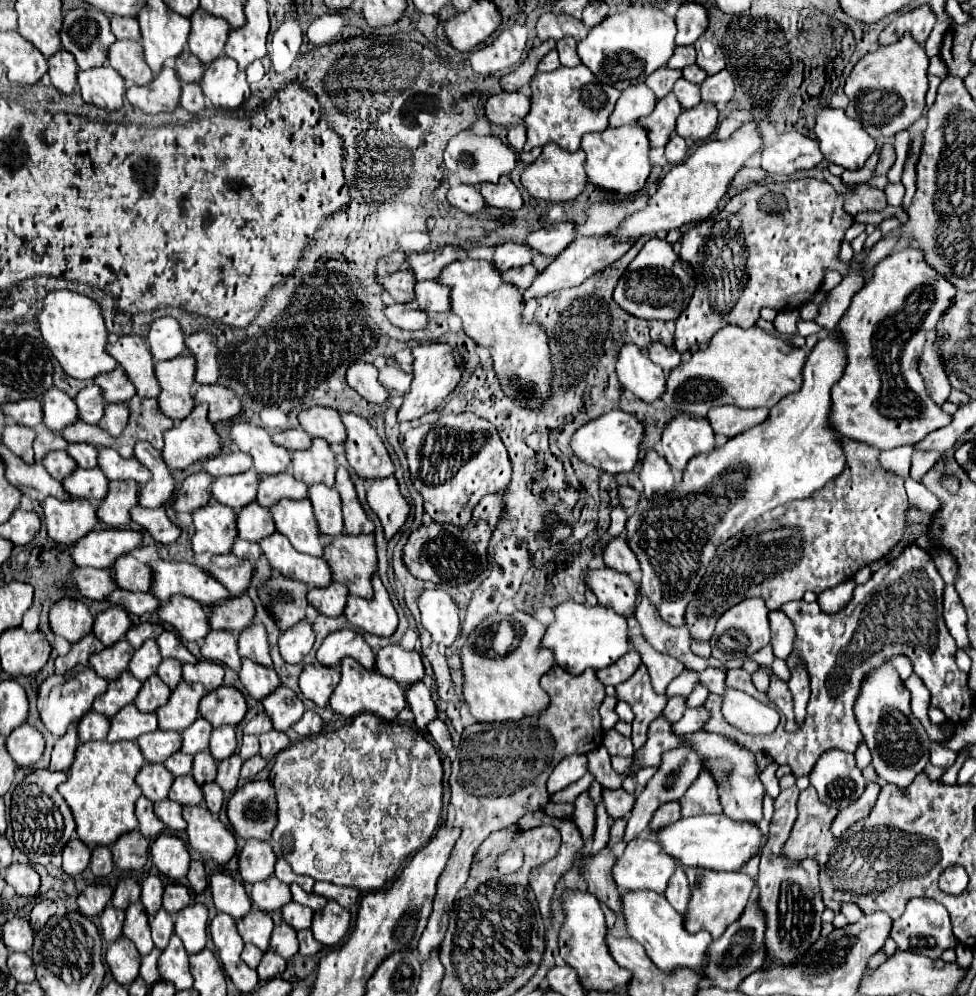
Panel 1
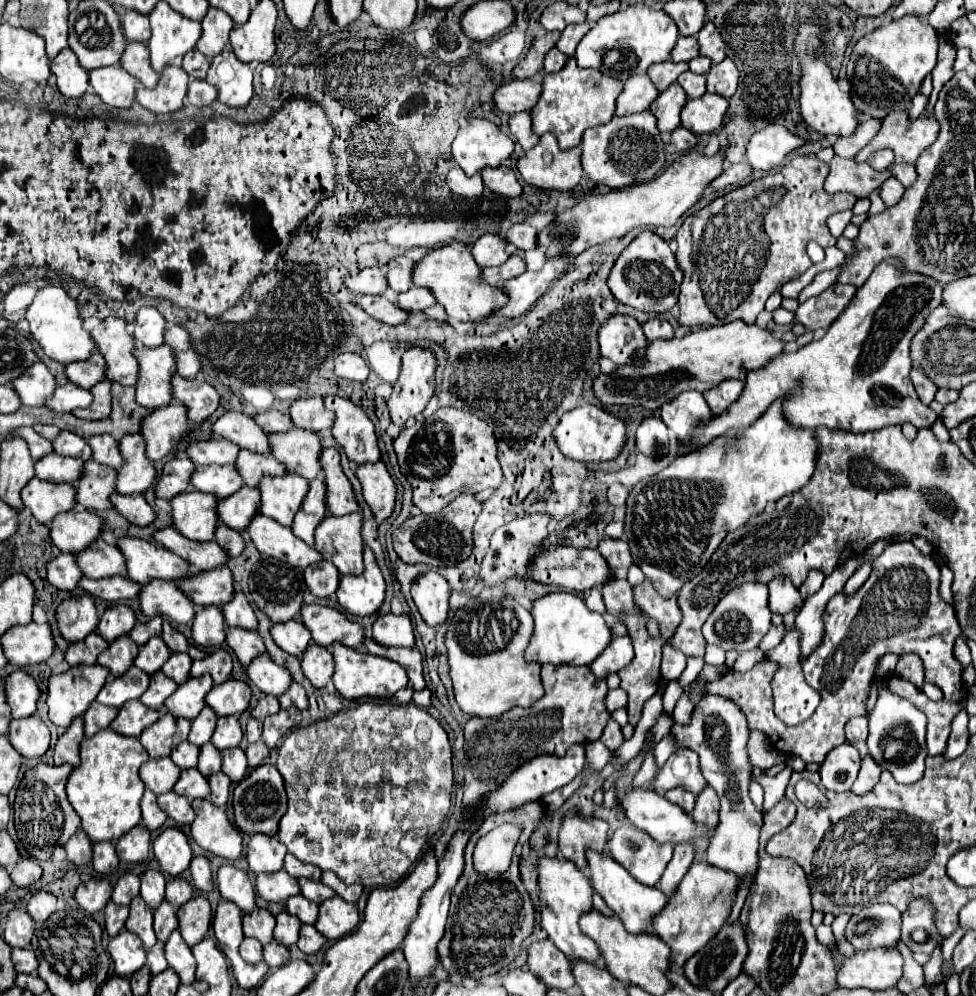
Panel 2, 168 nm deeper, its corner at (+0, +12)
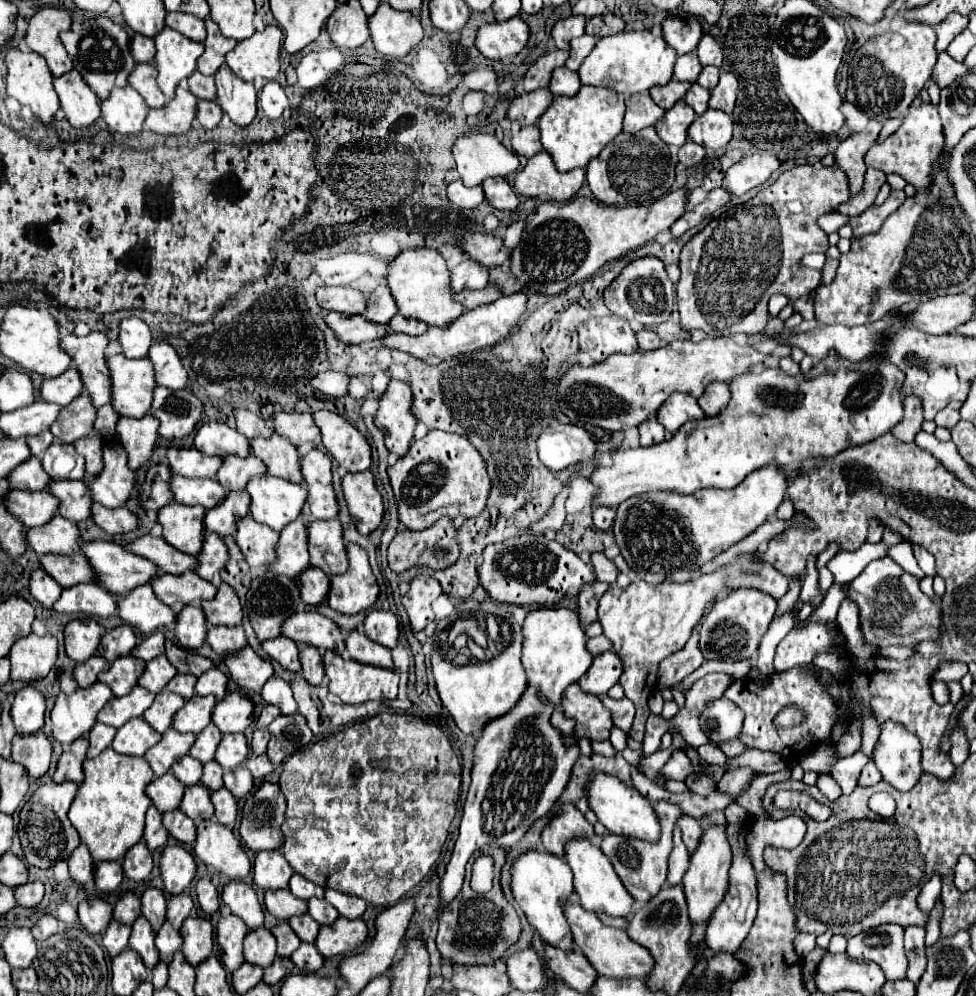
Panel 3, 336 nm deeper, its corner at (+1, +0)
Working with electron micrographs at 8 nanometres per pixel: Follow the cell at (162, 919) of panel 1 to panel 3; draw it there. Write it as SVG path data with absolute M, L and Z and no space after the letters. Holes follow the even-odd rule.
M164 922L162 928L160 928L158 934L156 934L156 946L158 946L160 954L162 954L162 962L168 964L170 958L174 956L174 952L180 950L180 946L182 946L182 936L180 936L178 930L174 930L174 928L170 926L170 922Z

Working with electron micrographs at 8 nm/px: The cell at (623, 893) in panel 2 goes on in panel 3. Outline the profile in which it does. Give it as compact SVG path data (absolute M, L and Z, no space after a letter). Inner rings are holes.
M586 838L584 840L570 840L566 846L566 862L574 872L574 892L580 896L582 908L592 910L596 914L604 912L614 918L630 918L632 916L634 898L630 898L630 892L620 882L610 860L604 856L604 852L596 844L592 844Z

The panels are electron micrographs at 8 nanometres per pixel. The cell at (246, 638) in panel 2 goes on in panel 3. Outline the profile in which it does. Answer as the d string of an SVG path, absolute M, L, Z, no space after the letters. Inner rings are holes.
M210 626L206 642L212 646L212 650L220 656L224 654L236 654L244 646L248 646L246 634L242 626L226 628L226 626Z

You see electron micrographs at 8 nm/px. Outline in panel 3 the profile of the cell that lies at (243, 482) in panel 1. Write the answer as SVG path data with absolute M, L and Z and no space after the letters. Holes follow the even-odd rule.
M172 476L170 488L174 490L174 498L180 504L200 504L206 508L214 508L224 502L226 490L218 480L208 480L208 478L182 478L182 476Z

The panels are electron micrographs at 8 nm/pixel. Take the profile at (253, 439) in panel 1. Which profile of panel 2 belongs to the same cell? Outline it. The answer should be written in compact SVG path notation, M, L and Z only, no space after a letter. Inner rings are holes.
M225 412L213 424L213 438L227 438L251 452L265 454L271 450L267 434L259 426L255 426L251 416L245 416L241 412Z

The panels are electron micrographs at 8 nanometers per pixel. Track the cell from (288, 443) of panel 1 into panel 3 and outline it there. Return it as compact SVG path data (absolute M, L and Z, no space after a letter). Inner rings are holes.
M236 410L236 428L246 436L246 438L270 438L274 434L274 428L268 426L258 414L250 410Z

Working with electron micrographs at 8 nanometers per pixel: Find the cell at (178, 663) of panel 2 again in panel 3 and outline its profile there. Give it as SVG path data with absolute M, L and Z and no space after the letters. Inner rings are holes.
M176 674L170 682L168 682L168 690L174 694L180 694L182 698L192 698L194 696L194 684L196 684L196 676L194 674Z

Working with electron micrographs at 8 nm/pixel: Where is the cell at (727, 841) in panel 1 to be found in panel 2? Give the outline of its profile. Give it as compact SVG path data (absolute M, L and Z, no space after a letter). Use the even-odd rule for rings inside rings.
M631 788L631 790L627 790L625 796L621 796L619 806L623 808L623 812L631 820L631 824L635 824L639 830L647 832L657 842L679 844L679 842L691 842L695 836L707 834L705 824L695 824L693 818L689 814L685 814L679 806L675 806L665 796L661 796L661 794L657 794L655 790L649 790L649 788Z

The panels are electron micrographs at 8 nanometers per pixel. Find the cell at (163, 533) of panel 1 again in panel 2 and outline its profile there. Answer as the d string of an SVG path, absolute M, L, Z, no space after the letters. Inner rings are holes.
M111 494L111 504L113 508L123 514L131 524L137 526L149 526L155 520L153 508L145 502L143 496L133 494L133 496L123 496L123 494Z

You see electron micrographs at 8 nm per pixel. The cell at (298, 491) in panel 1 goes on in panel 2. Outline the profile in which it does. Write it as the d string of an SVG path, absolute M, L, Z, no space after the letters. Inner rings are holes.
M239 450L235 468L239 470L247 486L259 486L263 476L283 476L285 474L285 466L277 462L273 454L251 454L249 450Z

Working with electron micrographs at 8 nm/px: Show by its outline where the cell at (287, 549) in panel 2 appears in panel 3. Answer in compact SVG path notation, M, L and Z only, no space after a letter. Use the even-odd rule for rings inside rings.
M244 516L238 522L236 542L246 556L246 562L256 570L266 570L276 560L278 532L270 530L266 524L254 522L250 516Z

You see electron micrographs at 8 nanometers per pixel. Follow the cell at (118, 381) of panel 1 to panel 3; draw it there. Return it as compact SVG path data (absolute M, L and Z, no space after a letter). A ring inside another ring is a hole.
M70 366L64 374L44 380L40 396L46 402L68 406L74 398L78 398L78 394L82 394L82 390L84 390L84 386L82 386L82 378L80 378L78 370L74 366Z

